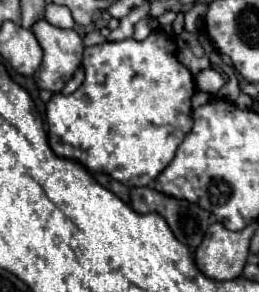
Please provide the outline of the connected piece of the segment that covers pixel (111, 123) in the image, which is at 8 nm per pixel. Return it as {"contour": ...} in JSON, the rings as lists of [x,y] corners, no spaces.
{"contour":[[[155,30],[143,42],[133,42],[133,38],[123,42],[103,42],[99,46],[85,48],[83,68],[85,80],[83,84],[69,96],[55,94],[47,104],[47,126],[49,126],[49,146],[61,156],[79,162],[91,172],[103,172],[111,178],[123,182],[125,186],[147,186],[155,180],[157,172],[161,172],[173,152],[165,154],[137,154],[137,138],[145,132],[161,130],[165,138],[173,136],[175,146],[185,138],[191,126],[191,96],[195,94],[195,78],[193,74],[177,60],[177,48],[173,36]]]}

